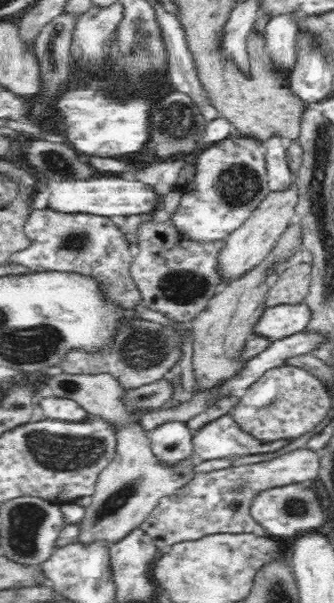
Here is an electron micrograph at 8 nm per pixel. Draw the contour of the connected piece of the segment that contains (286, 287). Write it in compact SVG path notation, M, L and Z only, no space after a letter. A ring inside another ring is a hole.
M298 264L288 267L282 271L274 281L274 285L269 287L268 294L266 294L265 307L273 307L280 303L304 303L309 291L309 284L311 283L312 266L310 264Z

